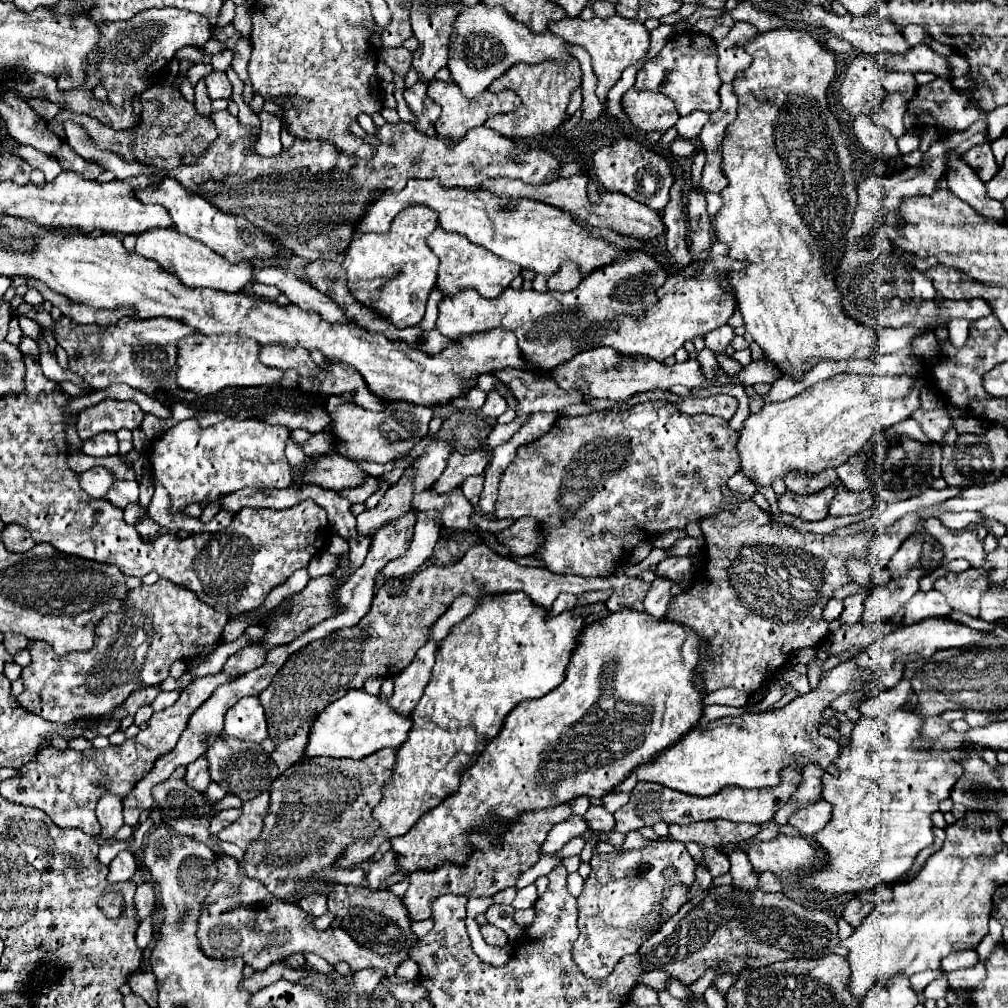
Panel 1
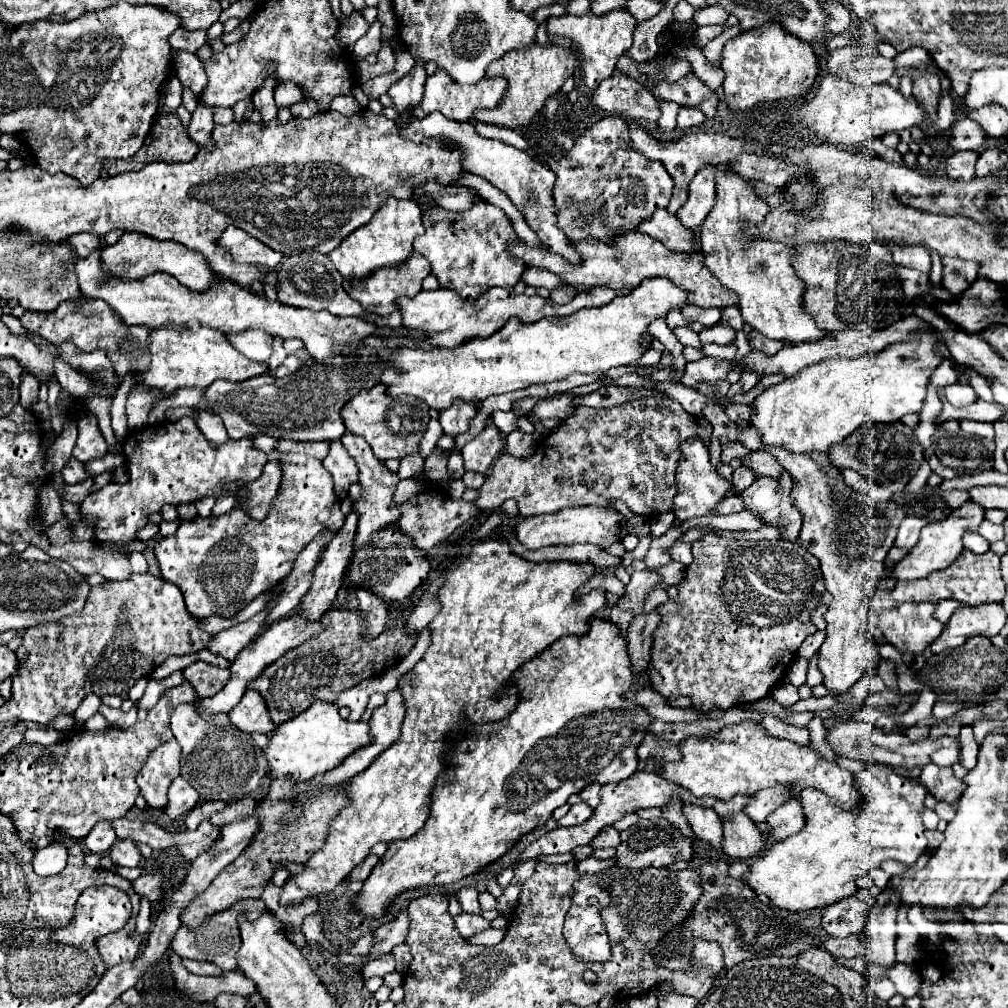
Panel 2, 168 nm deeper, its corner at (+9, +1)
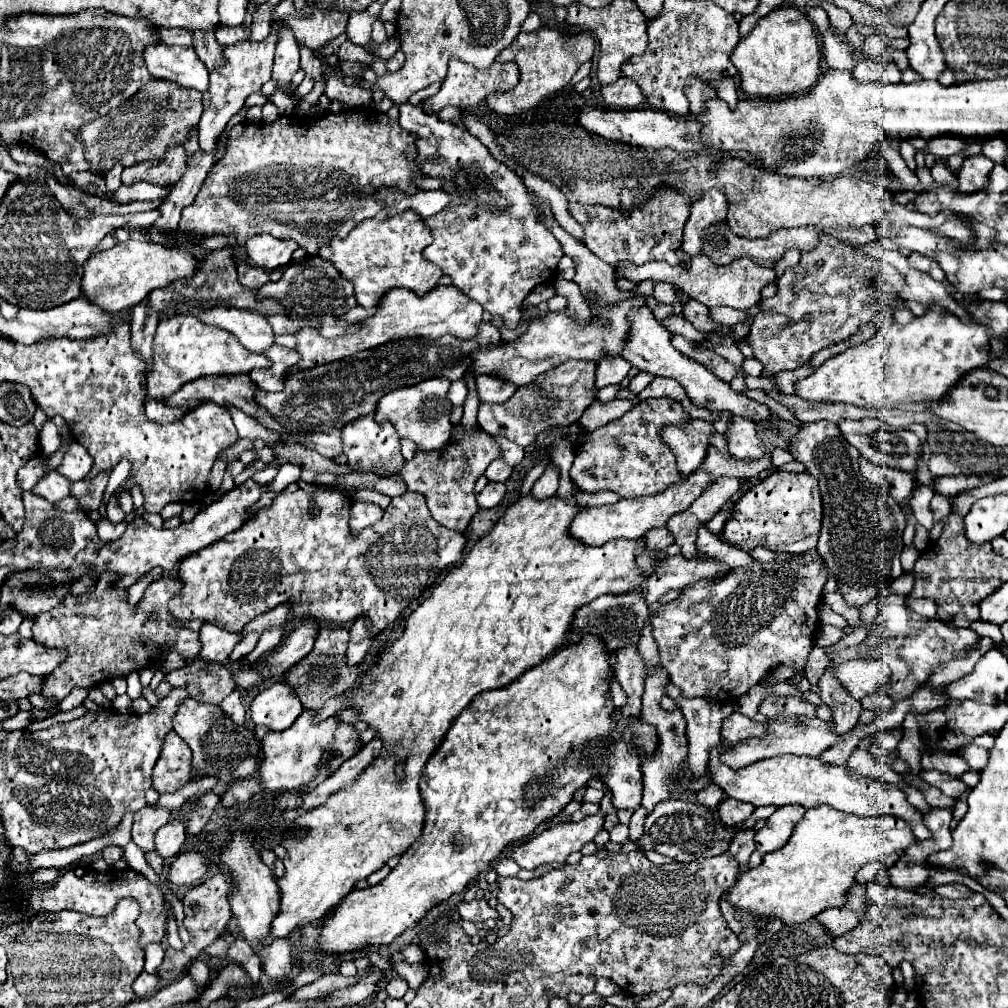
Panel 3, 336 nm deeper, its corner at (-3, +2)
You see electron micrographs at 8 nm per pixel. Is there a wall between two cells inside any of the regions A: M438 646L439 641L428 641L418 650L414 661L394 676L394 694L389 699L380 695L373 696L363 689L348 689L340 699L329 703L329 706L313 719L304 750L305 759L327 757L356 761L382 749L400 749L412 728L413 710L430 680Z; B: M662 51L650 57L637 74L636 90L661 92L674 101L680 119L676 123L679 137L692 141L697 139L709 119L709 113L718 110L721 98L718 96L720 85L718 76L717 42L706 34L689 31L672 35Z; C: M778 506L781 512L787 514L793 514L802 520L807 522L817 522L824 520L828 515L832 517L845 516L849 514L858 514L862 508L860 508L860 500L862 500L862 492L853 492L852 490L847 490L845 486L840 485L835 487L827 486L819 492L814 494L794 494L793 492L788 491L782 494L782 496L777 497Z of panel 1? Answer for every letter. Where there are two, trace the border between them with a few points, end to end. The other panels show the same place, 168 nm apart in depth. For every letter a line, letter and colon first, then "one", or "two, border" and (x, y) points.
A: two, border (388, 699), (388, 704), (394, 710), (406, 717), (410, 717)
B: two, border (709, 112), (696, 109), (680, 117)
C: two, border (835, 487), (834, 494), (829, 501), (829, 514)

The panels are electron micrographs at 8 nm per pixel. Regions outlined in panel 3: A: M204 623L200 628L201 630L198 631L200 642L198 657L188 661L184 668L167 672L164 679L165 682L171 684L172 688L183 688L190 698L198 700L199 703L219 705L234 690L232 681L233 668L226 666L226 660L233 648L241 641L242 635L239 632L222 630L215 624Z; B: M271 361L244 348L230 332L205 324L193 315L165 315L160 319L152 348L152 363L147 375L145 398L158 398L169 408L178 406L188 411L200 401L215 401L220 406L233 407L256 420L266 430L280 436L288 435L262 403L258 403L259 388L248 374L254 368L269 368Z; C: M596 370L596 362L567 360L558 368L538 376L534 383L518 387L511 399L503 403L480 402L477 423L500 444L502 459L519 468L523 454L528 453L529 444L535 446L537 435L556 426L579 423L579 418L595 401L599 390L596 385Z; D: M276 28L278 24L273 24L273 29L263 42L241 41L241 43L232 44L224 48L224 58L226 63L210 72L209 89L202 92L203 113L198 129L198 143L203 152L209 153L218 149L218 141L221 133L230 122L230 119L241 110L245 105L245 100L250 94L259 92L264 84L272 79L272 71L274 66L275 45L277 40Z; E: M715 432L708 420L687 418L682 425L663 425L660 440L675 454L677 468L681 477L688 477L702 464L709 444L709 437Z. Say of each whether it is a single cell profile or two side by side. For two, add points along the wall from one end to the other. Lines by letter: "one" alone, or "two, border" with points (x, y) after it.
A: two, border (197, 657), (208, 662), (225, 665)
B: two, border (247, 375), (245, 373), (202, 375), (187, 381), (163, 401)
C: two, border (494, 437), (502, 435), (526, 450)
D: one
E: one

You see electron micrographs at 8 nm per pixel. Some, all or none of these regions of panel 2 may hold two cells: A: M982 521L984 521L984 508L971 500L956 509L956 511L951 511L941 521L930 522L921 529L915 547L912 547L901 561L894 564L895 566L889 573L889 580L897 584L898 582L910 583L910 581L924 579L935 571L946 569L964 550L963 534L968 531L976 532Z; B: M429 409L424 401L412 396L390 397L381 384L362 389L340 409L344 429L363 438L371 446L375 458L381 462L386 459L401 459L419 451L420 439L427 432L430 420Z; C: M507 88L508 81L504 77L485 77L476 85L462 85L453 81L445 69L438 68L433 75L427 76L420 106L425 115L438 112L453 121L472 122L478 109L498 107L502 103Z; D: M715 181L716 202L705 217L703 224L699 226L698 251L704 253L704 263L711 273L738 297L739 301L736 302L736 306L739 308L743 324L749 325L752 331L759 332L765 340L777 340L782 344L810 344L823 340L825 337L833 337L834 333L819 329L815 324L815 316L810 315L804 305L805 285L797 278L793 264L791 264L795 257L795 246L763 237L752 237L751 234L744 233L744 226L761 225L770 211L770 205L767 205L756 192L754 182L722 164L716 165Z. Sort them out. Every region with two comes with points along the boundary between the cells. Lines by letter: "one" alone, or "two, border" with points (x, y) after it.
A: one
B: one
C: one
D: one

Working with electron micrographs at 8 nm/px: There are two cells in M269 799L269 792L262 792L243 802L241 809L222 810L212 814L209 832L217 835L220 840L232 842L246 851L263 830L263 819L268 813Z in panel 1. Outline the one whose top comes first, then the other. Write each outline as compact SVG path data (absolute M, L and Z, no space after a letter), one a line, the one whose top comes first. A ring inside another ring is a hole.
M262 792L255 798L243 802L240 817L218 832L217 837L229 843L232 842L241 850L246 851L252 841L259 838L260 832L263 830L263 819L264 815L268 813L269 799L269 792Z
M241 809L222 810L212 815L213 817L209 822L209 832L212 835L217 835L223 828L227 828L228 825L234 823L240 817Z

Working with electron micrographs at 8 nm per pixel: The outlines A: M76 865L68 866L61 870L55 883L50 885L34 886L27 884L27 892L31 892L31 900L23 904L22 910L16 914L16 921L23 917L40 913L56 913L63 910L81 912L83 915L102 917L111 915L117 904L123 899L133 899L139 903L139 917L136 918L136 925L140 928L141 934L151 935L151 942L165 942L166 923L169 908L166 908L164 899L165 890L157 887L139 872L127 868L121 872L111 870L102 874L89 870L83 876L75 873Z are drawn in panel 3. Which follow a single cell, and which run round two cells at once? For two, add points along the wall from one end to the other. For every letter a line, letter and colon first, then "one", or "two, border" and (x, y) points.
A: one

